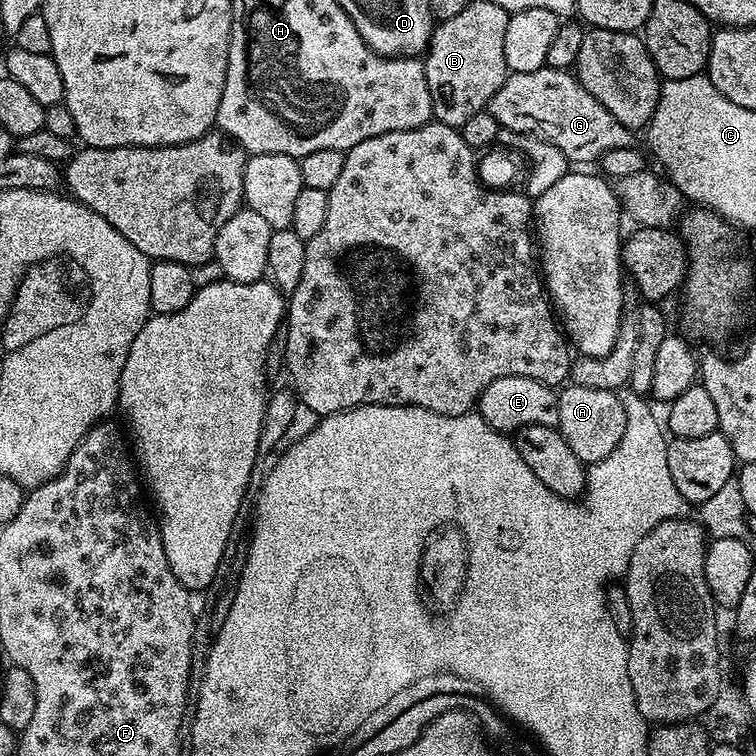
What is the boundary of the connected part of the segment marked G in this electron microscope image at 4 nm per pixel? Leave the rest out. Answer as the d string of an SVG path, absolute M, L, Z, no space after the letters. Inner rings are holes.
M547 66L529 72L513 72L504 85L494 94L487 111L498 118L501 128L518 134L530 134L542 138L542 142L554 142L562 154L576 166L592 166L610 150L633 147L633 129L627 128L585 90L571 71Z

